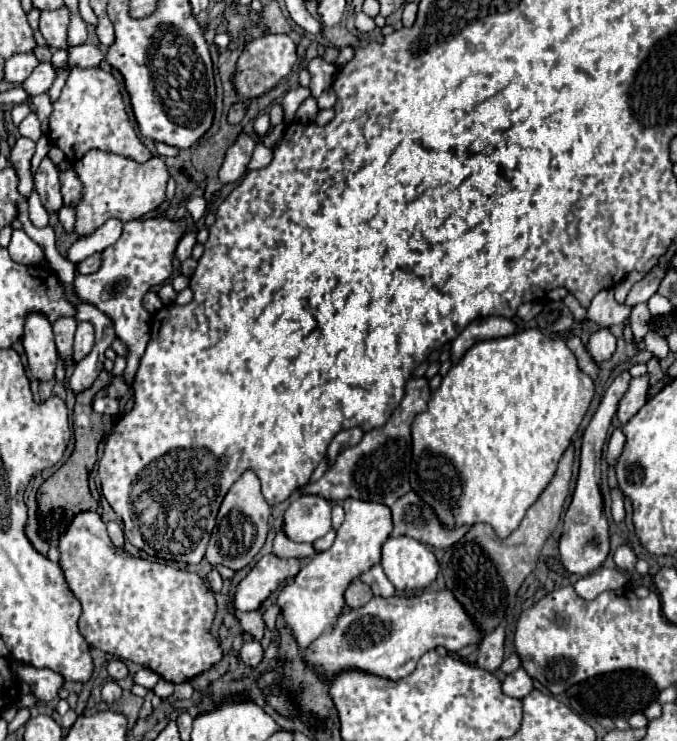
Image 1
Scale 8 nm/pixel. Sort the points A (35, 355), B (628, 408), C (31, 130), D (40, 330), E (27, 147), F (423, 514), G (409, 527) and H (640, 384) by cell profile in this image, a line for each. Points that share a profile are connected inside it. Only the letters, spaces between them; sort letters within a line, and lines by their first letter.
A D
B H
C
E
F G

